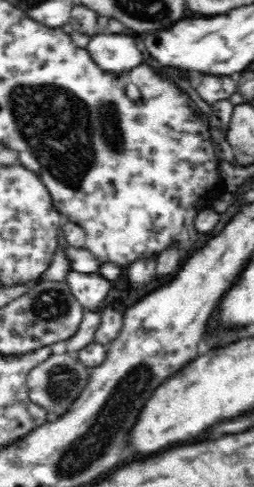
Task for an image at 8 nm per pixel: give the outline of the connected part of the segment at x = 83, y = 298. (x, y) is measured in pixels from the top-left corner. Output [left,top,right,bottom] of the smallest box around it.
[65,270,111,311]

